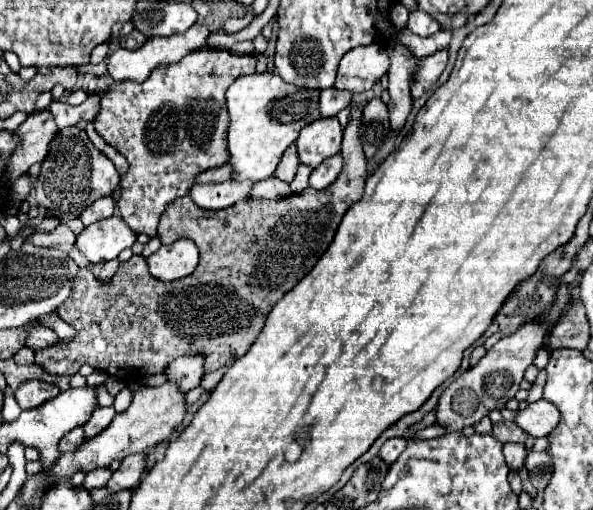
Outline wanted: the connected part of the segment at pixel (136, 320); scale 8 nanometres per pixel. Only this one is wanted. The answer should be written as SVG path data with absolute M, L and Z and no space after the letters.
M351 105L351 119L343 131L343 171L331 187L323 191L315 191L311 187L301 193L293 193L287 199L279 201L239 201L221 211L207 211L197 207L187 195L175 199L165 207L158 224L157 236L162 244L169 245L180 238L195 241L201 253L199 267L185 279L177 281L159 281L149 275L149 267L143 255L133 255L129 261L121 263L117 273L109 283L101 283L93 277L89 269L81 269L75 279L75 291L71 299L59 307L59 315L63 321L77 329L77 337L73 341L61 341L55 347L35 351L37 365L45 367L53 375L75 375L81 365L89 363L93 369L103 371L117 381L143 379L147 375L163 373L167 365L179 357L201 355L205 373L217 371L221 367L233 365L239 357L243 357L253 339L261 333L265 319L273 305L291 291L319 261L319 257L327 251L333 235L341 223L341 217L363 195L363 187L369 175L367 159L359 141L359 123L363 117L361 105Z

